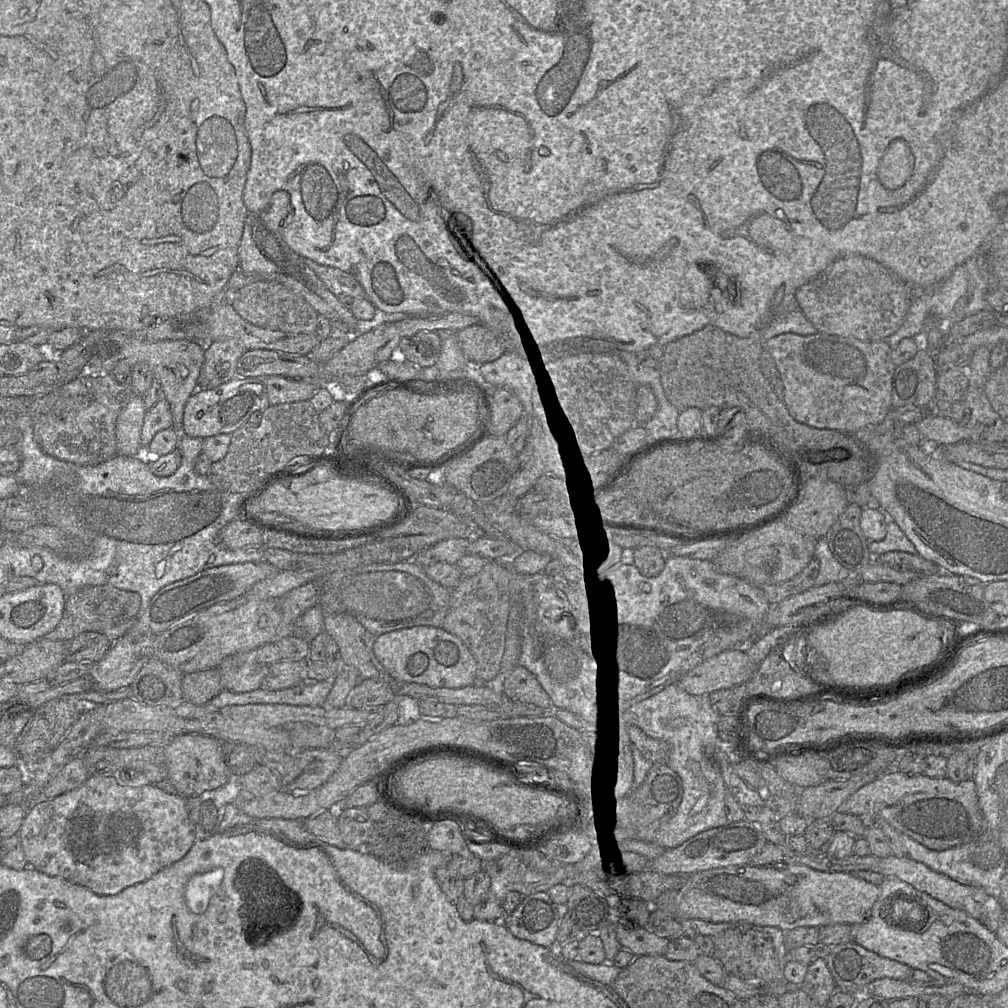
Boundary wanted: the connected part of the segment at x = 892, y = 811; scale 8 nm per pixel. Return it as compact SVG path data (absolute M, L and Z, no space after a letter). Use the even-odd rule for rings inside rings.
M887 771L862 786L838 810L859 816L866 822L884 819L900 833L937 851L972 841L983 831L984 823L973 779L955 782L948 777L908 776L899 771Z

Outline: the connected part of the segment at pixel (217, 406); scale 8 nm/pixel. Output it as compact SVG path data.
M235 377L211 390L197 389L188 399L183 413L181 434L192 438L207 438L218 434L232 434L256 411L270 406L263 379Z

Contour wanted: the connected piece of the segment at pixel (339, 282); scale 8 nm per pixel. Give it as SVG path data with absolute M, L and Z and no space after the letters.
M303 257L303 261L335 296L344 294L352 298L367 298L361 284L350 273L319 264L307 257Z

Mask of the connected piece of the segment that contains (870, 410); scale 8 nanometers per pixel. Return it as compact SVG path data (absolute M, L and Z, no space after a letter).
M818 331L806 336L783 333L767 340L763 348L775 361L784 387L783 402L799 423L853 434L874 428L892 409L892 378L896 365L890 357L892 348L884 340L863 341Z

